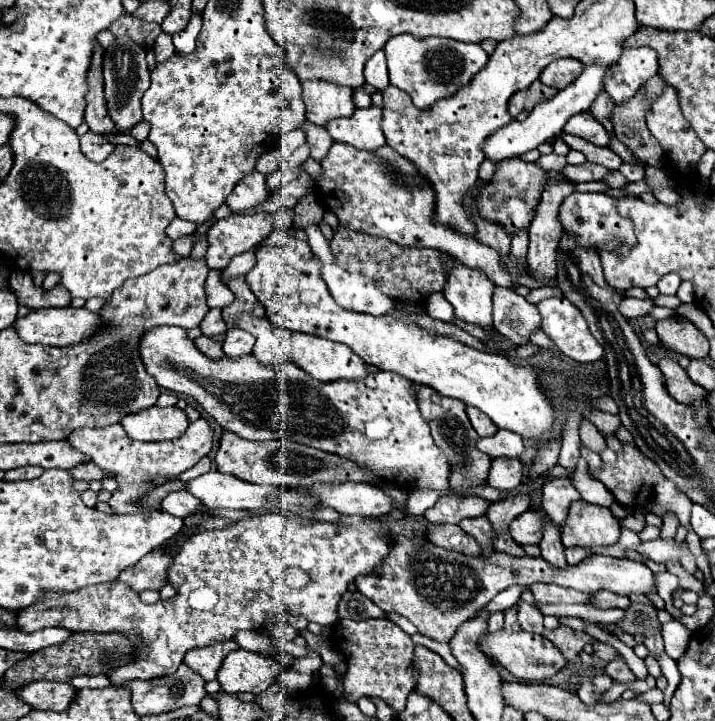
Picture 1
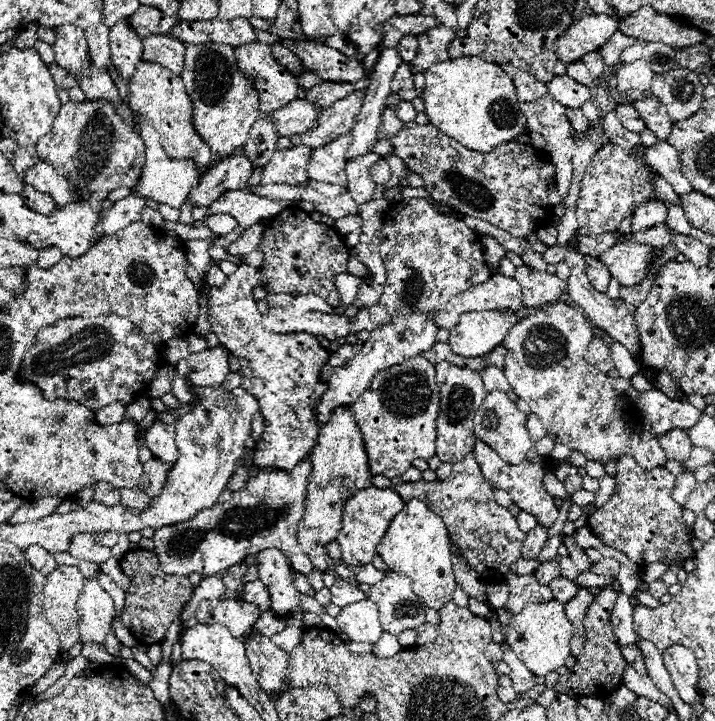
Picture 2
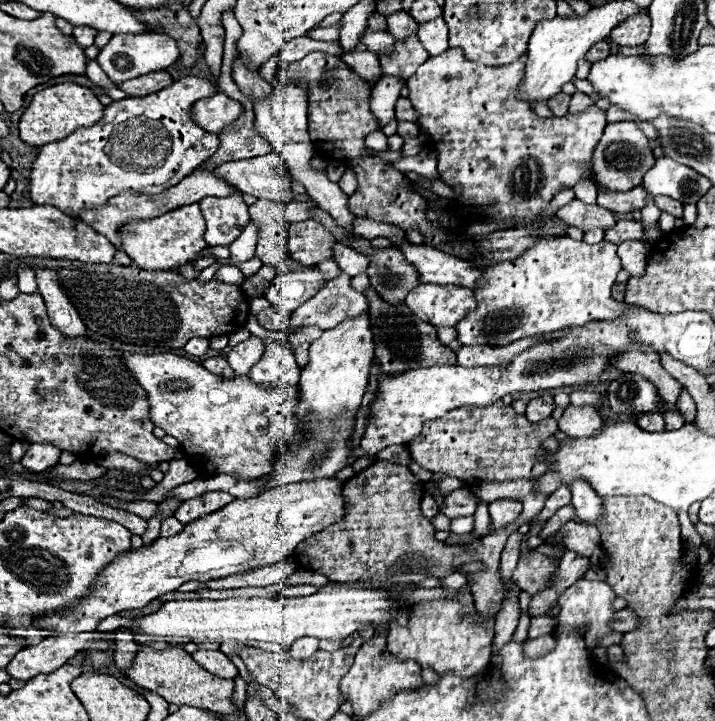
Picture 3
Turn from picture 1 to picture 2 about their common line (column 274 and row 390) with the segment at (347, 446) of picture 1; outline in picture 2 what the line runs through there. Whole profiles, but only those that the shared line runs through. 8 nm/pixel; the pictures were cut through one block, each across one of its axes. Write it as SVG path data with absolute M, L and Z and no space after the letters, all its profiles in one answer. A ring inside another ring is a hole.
M424 356L408 358L406 362L376 374L368 390L364 390L350 408L364 440L368 470L372 476L386 476L392 480L406 472L412 466L412 460L428 460L434 456L438 400L440 394L434 364Z

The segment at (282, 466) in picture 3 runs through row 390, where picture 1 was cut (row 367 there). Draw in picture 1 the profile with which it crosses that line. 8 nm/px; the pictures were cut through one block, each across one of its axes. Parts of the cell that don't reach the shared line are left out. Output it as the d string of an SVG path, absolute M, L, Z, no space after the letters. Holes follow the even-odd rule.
M292 332L290 344L292 344L290 360L298 368L302 368L304 372L308 372L312 378L316 378L320 382L326 382L326 380L330 382L330 380L340 380L340 378L360 380L360 378L366 376L364 360L360 356L356 356L344 344L338 344L338 342L332 342L332 340L326 340L326 338L318 338L318 336L312 336L312 334L302 334L302 332Z

